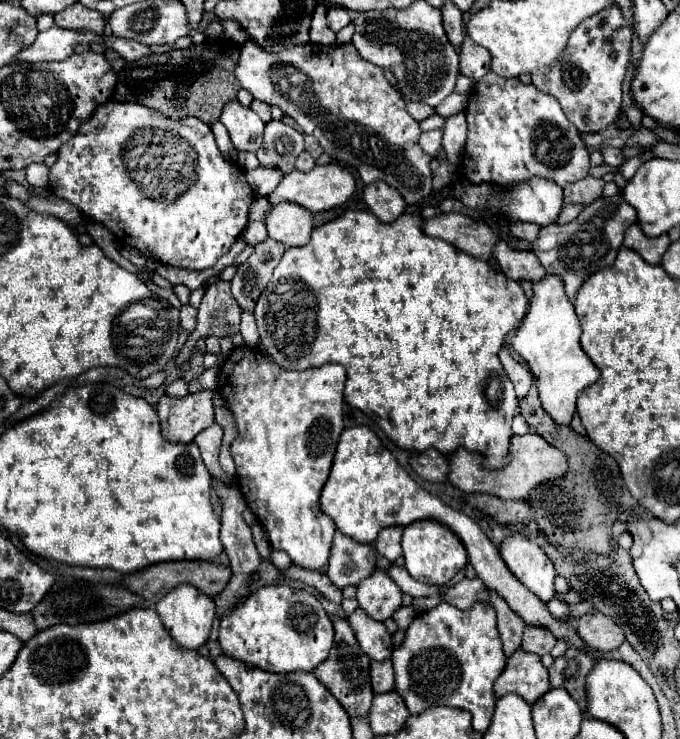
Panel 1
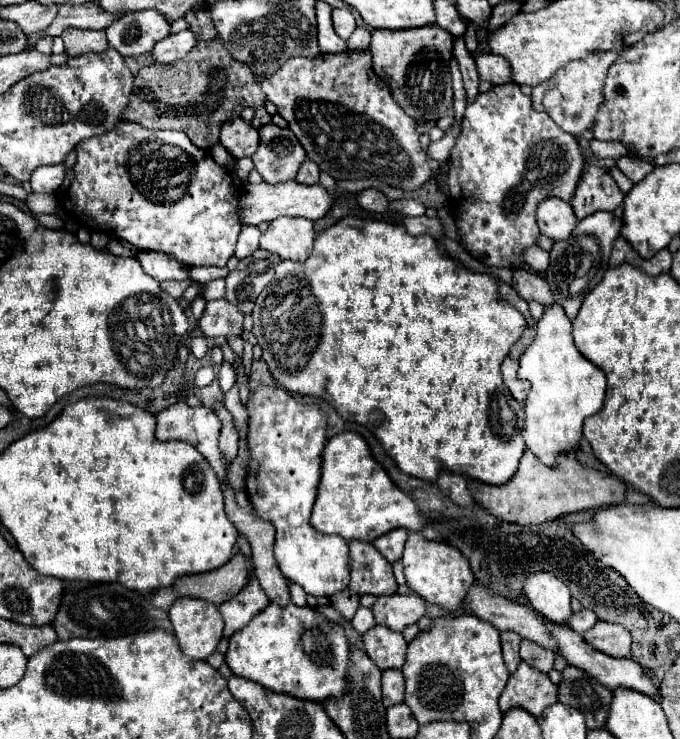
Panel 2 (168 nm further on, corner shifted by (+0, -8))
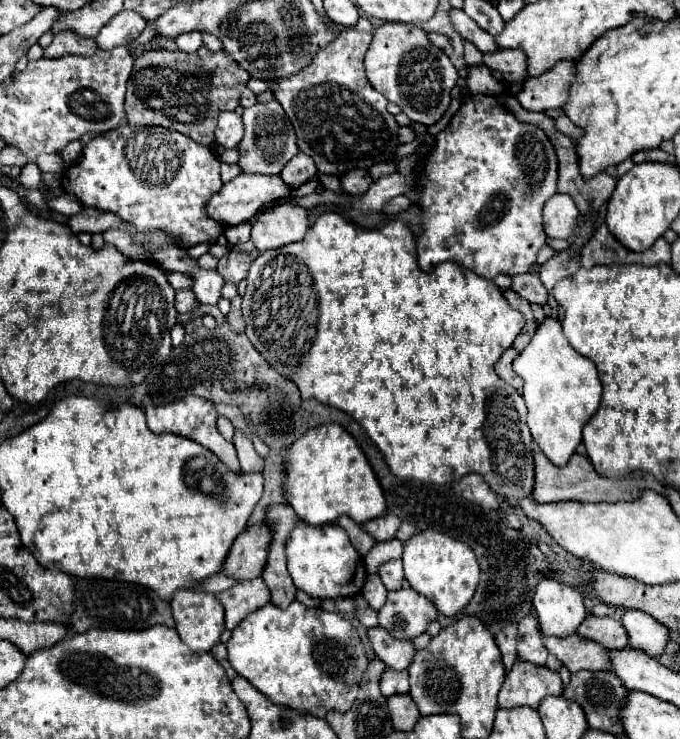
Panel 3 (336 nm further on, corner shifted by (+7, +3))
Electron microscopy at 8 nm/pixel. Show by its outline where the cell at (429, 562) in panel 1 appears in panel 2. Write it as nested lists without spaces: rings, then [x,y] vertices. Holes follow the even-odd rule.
[[[410,532],[408,544],[404,548],[402,564],[404,564],[404,574],[408,580],[408,586],[426,602],[436,604],[448,612],[456,612],[462,606],[470,586],[474,584],[474,574],[472,574],[470,562],[458,548],[444,544],[444,542],[426,540],[418,532]]]

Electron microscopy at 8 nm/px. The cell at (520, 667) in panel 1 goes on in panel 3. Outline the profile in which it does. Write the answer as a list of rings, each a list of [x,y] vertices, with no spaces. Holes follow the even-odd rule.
[[[517,661],[517,665],[513,665],[513,669],[505,675],[503,687],[499,691],[499,707],[509,709],[527,705],[537,709],[543,697],[561,695],[561,691],[563,683],[557,671]]]

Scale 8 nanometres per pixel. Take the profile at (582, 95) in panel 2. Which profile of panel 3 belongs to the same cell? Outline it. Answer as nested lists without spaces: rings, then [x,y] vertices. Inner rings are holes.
[[[559,61],[539,77],[529,77],[517,93],[517,101],[527,111],[561,109],[569,99],[569,87],[577,75],[575,61]]]

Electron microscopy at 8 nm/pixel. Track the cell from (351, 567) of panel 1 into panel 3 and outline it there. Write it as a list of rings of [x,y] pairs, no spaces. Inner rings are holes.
[[[401,559],[391,561],[391,563],[383,563],[383,565],[379,567],[377,575],[381,577],[383,585],[385,585],[389,591],[401,589],[401,583],[403,583],[403,565],[401,565]]]

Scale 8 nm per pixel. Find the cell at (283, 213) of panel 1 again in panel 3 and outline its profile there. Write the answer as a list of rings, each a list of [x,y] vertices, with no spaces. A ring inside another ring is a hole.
[[[279,203],[261,211],[253,221],[251,241],[259,251],[277,249],[289,243],[297,243],[305,237],[309,227],[307,211],[299,205]]]

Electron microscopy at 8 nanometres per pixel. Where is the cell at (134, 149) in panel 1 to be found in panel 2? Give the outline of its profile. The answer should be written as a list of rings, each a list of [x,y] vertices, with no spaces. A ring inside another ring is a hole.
[[[120,122],[108,136],[84,140],[76,152],[78,162],[66,172],[62,186],[56,190],[56,200],[84,226],[126,240],[138,250],[164,252],[190,268],[226,266],[228,258],[234,256],[234,246],[242,228],[236,214],[240,190],[234,186],[230,172],[218,166],[210,152],[196,148],[184,132],[156,132],[140,128],[140,124]]]

